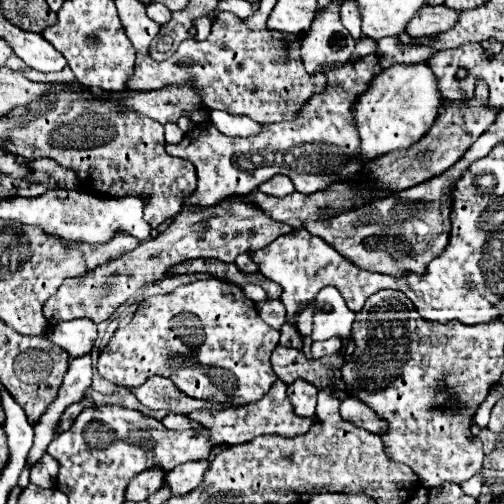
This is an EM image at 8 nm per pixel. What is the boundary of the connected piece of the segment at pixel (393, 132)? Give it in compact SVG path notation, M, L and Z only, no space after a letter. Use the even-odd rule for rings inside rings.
M428 62L392 64L388 70L382 70L350 108L352 122L360 134L358 158L368 162L392 150L410 148L432 128L442 106L444 98L438 88L438 78Z

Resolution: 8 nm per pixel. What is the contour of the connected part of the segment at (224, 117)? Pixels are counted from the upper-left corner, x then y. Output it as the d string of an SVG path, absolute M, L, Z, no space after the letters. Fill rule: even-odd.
M212 110L210 120L220 128L222 134L228 136L256 136L262 132L262 126L252 118L228 114L224 110Z

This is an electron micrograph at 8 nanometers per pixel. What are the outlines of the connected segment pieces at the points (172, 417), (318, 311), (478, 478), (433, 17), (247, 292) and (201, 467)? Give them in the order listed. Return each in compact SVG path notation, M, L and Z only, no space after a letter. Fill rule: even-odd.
M170 412L164 420L162 420L162 424L166 426L166 428L170 428L170 430L174 431L184 431L184 430L194 430L194 432L202 432L204 430L204 426L202 424L198 424L198 422L194 422L189 419L189 417L185 414Z
M326 286L318 292L314 300L314 330L312 340L328 340L332 336L344 336L348 338L348 354L352 354L352 320L354 312L346 306L340 292L336 292L334 286ZM330 304L332 310L326 310L324 306Z
M478 472L478 474L474 474L470 480L466 480L466 482L462 482L462 486L464 486L464 492L468 492L468 496L480 496L480 490L482 490L482 480L484 480L484 476Z
M446 4L428 6L420 16L416 16L416 20L408 24L408 34L412 38L420 38L420 36L434 36L446 32L458 22L460 14L462 14L460 10L448 8Z
M252 282L244 284L244 286L242 286L242 292L244 292L244 296L248 296L252 302L266 302L266 300L268 300L264 288L258 286L258 284L252 284Z
M208 460L184 462L166 474L166 484L172 488L174 494L186 494L192 488L198 488L202 484L208 466L210 466Z

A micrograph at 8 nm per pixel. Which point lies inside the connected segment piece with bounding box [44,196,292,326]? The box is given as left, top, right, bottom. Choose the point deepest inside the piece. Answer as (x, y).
(232, 226)

